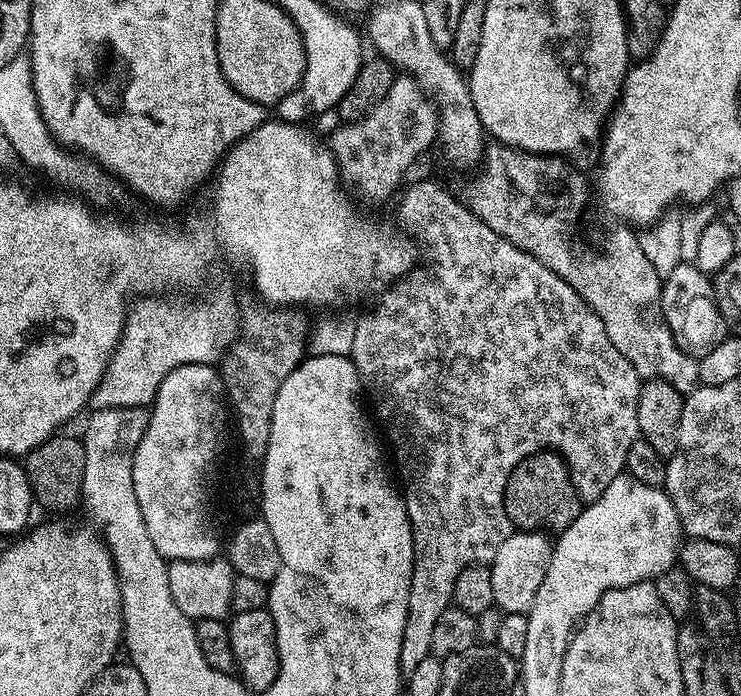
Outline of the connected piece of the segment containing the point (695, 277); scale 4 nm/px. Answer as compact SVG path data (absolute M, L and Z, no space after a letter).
M695 262L680 263L662 280L660 310L662 319L668 323L674 334L674 342L678 342L680 349L689 352L691 356L705 356L725 338L724 319L716 305L713 281Z

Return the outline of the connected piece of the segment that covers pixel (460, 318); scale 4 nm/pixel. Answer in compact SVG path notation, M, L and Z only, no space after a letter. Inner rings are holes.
M420 180L420 181L418 181L418 182L417 182L417 184L412 184L412 185L410 185L410 184L411 184L411 183L409 183L409 184L408 184L408 185L407 185L407 187L405 187L405 188L404 188L404 189L403 189L403 192L402 192L402 195L401 195L401 196L400 196L400 197L399 197L399 200L400 200L400 199L401 199L401 200L400 200L400 224L401 224L401 225L400 225L400 224L399 224L399 227L400 227L400 228L401 228L401 229L403 229L403 231L404 231L404 232L405 232L405 233L407 233L407 235L408 235L408 236L409 236L409 237L411 237L411 239L412 239L412 240L413 240L413 241L414 241L414 244L415 244L415 247L416 247L416 248L417 248L417 249L418 249L418 252L419 252L419 255L420 255L420 252L421 252L421 254L422 254L422 255L424 255L424 256L425 256L425 258L426 258L426 259L428 259L428 260L429 260L429 262L430 262L430 263L432 263L432 265L430 265L430 266L429 266L429 268L418 268L418 266L416 266L416 267L413 267L413 268L412 268L412 269L411 269L411 271L409 271L409 272L408 272L408 273L407 273L407 275L405 275L405 276L404 276L404 277L403 277L403 278L400 278L400 279L398 279L398 280L396 280L396 281L395 281L395 283L393 283L393 284L392 284L392 285L391 285L391 286L388 286L388 289L386 289L386 290L385 290L385 292L384 292L384 293L382 293L382 294L381 294L381 296L380 296L380 301L378 301L378 302L377 302L377 304L376 304L376 305L374 305L374 306L373 306L373 308L372 308L372 309L370 309L370 310L369 310L369 312L368 312L368 313L366 313L366 314L365 314L365 316L364 316L364 317L362 317L362 318L361 318L361 317L359 317L359 319L357 319L357 320L356 320L356 333L355 333L355 334L354 334L354 346L353 346L353 347L352 347L352 355L351 355L351 357L350 357L350 359L351 359L351 361L352 361L352 364L353 364L353 365L354 365L354 366L355 366L355 367L356 367L356 369L357 369L357 370L358 370L358 374L359 374L359 375L360 375L360 382L361 382L361 385L362 385L362 388L363 388L363 391L364 391L364 392L365 392L365 393L366 393L366 396L367 396L367 399L368 399L368 400L369 400L369 401L370 401L370 404L371 404L371 407L372 407L372 404L373 404L373 406L374 406L374 407L376 407L376 416L377 416L377 417L376 417L376 416L375 416L375 419L376 419L376 420L377 420L377 421L378 421L378 424L379 424L379 420L378 420L378 419L380 419L380 424L381 424L381 425L380 425L380 424L379 424L379 427L380 427L380 428L381 428L381 429L382 429L382 432L383 432L383 428L382 428L382 427L384 427L384 432L385 432L385 433L384 433L384 432L383 432L383 435L384 435L384 436L385 436L385 437L386 437L386 440L387 440L387 436L386 436L386 435L388 435L388 440L389 440L389 442L390 442L390 443L392 443L392 448L393 448L393 450L394 450L394 451L396 451L396 460L397 460L397 462L398 462L398 463L400 463L400 476L399 476L399 472L398 472L398 480L399 480L399 483L400 483L400 484L401 484L401 485L402 485L402 495L403 495L403 498L404 498L404 505L405 505L405 506L407 506L407 508L408 508L408 517L409 517L409 518L410 518L410 522L411 522L411 523L412 523L412 545L413 545L413 546L414 546L414 558L413 558L413 559L412 559L412 581L411 581L411 582L410 582L410 602L409 602L409 603L408 603L408 613L407 613L407 614L406 614L406 630L405 630L405 631L404 631L404 637L403 637L403 638L402 638L402 654L401 654L401 655L400 655L400 670L401 670L401 673L404 673L404 674L407 674L407 673L409 673L409 672L412 672L412 671L413 671L413 670L414 670L414 666L418 666L418 662L422 662L422 658L426 658L426 657L427 657L427 656L429 656L429 654L430 654L430 653L431 653L431 651L432 651L432 647L431 647L431 646L430 646L430 638L431 638L431 636L433 636L433 635L434 635L434 625L435 625L435 624L436 624L436 623L437 623L437 622L438 622L438 618L439 618L439 617L440 617L440 616L441 616L441 615L442 615L442 610L446 610L446 609L447 609L447 608L448 608L448 607L450 607L450 605L451 605L451 604L452 604L452 591L453 591L453 590L454 590L454 582L455 582L455 581L456 581L456 579L457 579L457 578L458 578L458 574L462 574L462 570L466 570L466 566L470 566L470 565L471 565L471 564L474 564L474 563L477 563L477 564L486 564L486 565L491 565L491 563L492 563L492 560L493 560L493 558L495 558L495 557L496 557L496 555L497 555L497 554L498 554L498 546L502 546L502 542L506 542L506 538L507 538L507 537L508 537L508 536L509 536L509 534L510 534L510 525L509 525L509 523L508 523L508 515L507 515L507 514L506 514L506 510L505 510L505 509L504 509L504 491L505 491L505 490L506 490L506 482L507 482L507 481L508 481L508 479L509 479L509 478L510 478L510 474L511 474L511 473L512 473L512 471L513 471L513 470L514 470L514 466L518 466L518 462L522 462L522 461L523 461L523 460L525 460L525 458L527 458L527 457L528 457L528 456L533 456L533 455L534 455L534 454L535 454L535 453L536 453L536 452L542 452L542 451L545 451L545 450L551 450L551 451L553 451L553 452L558 452L558 453L560 453L560 455L561 455L561 456L563 456L563 458L564 458L564 460L565 460L565 462L567 462L567 464L568 464L568 472L569 472L569 474L570 474L570 475L571 475L571 476L572 476L572 481L573 481L573 482L574 482L574 486L575 486L575 487L576 487L576 493L577 493L577 494L579 494L579 495L580 495L580 499L581 499L581 501L583 501L583 503L584 503L584 504L592 504L592 503L594 503L594 502L595 502L595 500L597 500L597 499L598 499L598 498L602 498L602 494L603 494L603 492L604 492L604 491L606 491L606 486L610 486L610 482L614 482L614 478L618 478L618 477L619 477L619 476L621 476L621 474L622 474L622 473L623 473L623 472L624 472L624 471L625 471L625 466L624 466L624 463L625 463L625 462L626 462L626 454L630 454L630 446L634 446L634 442L635 442L635 441L636 441L636 440L639 440L639 439L640 439L640 427L639 427L639 426L638 426L638 398L639 398L639 397L640 397L640 386L641 386L641 383L642 383L642 381L641 381L641 379L640 379L640 375L639 375L639 374L637 374L637 372L636 372L636 371L635 371L635 370L634 370L634 366L630 366L630 362L626 362L626 358L625 358L625 357L624 357L624 356L623 356L623 355L622 355L622 353L621 353L621 352L620 352L620 351L619 351L619 350L618 350L618 349L616 349L616 348L615 348L615 346L614 346L614 342L610 342L610 334L606 334L606 326L602 326L602 322L601 322L601 321L600 321L600 319L599 319L599 318L598 318L598 314L594 314L594 310L593 310L593 309L592 309L592 308L591 308L591 306L590 306L590 305L589 305L589 304L588 304L588 303L587 303L587 302L585 302L585 300L584 300L584 299L582 299L582 298L581 298L581 297L580 297L580 296L579 296L579 294L578 294L578 293L577 293L577 292L575 292L575 290L574 290L574 289L572 289L572 288L571 288L571 286L570 286L570 285L568 285L568 283L566 283L566 281L564 281L564 280L563 280L563 279L562 279L562 278L561 278L561 276L559 276L559 275L558 275L558 274L554 274L554 273L553 273L553 272L551 272L551 271L550 271L550 270L549 270L549 269L548 269L548 268L547 268L547 267L546 267L546 266L542 266L542 262L538 262L538 261L537 261L537 260L536 260L536 259L534 259L534 258L533 258L533 256L531 256L531 255L530 255L530 254L526 254L526 253L525 253L525 252L523 252L523 251L522 251L522 250L518 250L518 246L514 246L514 245L513 245L513 244L511 244L511 243L510 243L510 241L509 241L509 240L508 240L508 239L507 239L507 238L506 238L506 237L504 237L504 236L499 236L499 235L498 235L498 233L497 233L497 232L495 232L495 231L494 231L494 230L490 230L490 226L486 226L486 222L485 222L485 221L484 221L484 220L482 220L482 219L480 219L480 217L479 217L479 216L476 216L476 215L475 215L475 214L473 214L473 213L472 213L472 211L471 211L471 210L470 210L470 209L468 209L468 205L467 205L467 203L464 203L464 202L461 202L461 201L460 201L460 204L459 204L459 202L458 202L458 201L456 201L456 200L455 200L455 198L454 198L454 197L452 197L452 196L451 196L451 194L450 194L450 193L448 193L448 192L447 192L447 190L446 190L446 189L444 189L444 188L442 188L442 187L441 187L441 186L440 186L440 185L438 185L438 184L434 184L434 183L433 183L433 182L432 182L432 181L430 181L430 180Z

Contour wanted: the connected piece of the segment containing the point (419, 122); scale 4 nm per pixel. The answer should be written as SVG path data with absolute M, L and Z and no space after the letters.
M400 74L382 102L378 102L361 120L341 123L327 137L326 143L340 166L341 181L357 197L360 195L364 200L388 200L401 191L408 167L428 147L436 144L438 124L435 104L420 89L416 80L407 74Z

